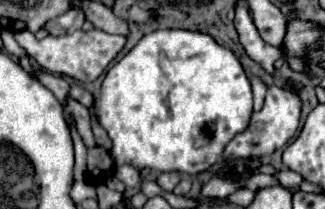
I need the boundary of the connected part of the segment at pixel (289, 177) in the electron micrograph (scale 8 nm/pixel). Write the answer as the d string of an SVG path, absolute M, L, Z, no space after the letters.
M280 169L280 171L276 171L274 177L276 177L276 179L280 181L280 185L286 187L286 189L296 189L296 187L300 185L300 181L302 181L302 177L300 177L298 173L290 171L290 169Z

